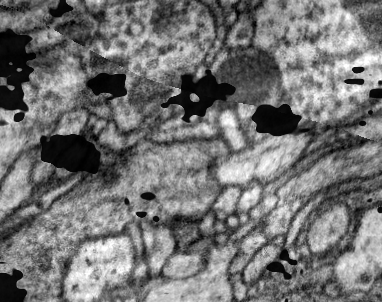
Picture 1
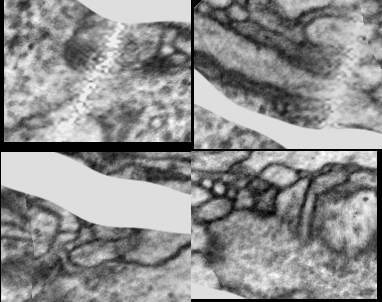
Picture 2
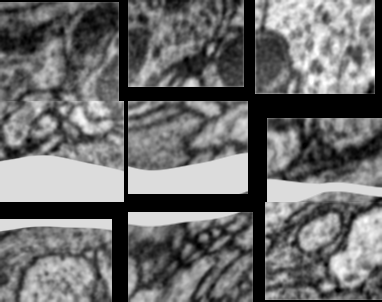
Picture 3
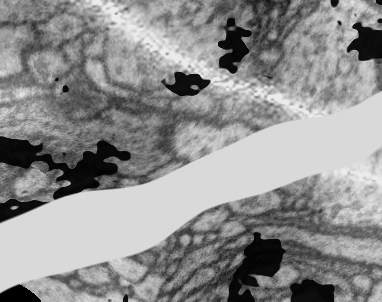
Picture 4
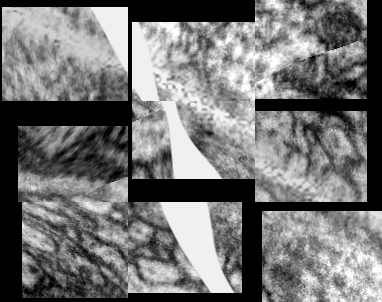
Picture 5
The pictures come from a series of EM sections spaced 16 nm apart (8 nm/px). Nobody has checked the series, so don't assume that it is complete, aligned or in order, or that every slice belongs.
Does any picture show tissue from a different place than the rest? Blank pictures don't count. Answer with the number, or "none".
none

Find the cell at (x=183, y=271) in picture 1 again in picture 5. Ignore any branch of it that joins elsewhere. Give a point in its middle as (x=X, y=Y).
(x=162, y=273)

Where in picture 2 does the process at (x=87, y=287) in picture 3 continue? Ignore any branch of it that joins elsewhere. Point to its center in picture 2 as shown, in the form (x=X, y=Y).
(x=350, y=220)

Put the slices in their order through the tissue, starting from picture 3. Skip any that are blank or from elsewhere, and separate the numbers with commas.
3, 1, 2, 4, 5

